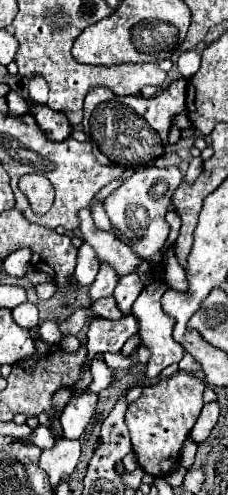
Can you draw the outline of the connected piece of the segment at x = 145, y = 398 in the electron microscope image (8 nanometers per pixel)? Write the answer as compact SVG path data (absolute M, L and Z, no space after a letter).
M179 371L167 379L161 379L153 385L147 385L137 401L133 401L127 409L125 423L131 433L133 451L137 455L139 467L151 477L169 475L181 455L181 447L189 437L191 427L195 425L201 409L203 409L203 391L205 383L193 373Z

